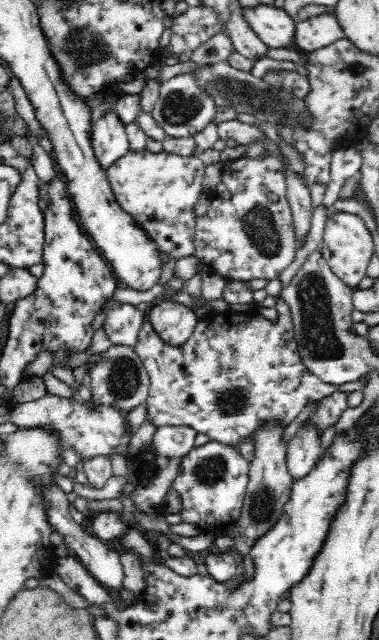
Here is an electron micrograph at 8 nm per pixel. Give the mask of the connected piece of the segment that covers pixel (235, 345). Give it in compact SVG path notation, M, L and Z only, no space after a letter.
M278 299L276 308L278 317L275 321L269 321L269 319L266 319L257 312L236 313L233 311L227 311L222 313L212 311L211 313L200 317L191 338L182 345L171 345L171 343L165 342L158 331L155 330L153 324L151 324L151 319L146 313L146 319L139 331L138 337L136 338L136 343L134 344L134 350L141 358L141 361L144 363L144 366L151 378L150 397L145 402L149 413L147 419L152 420L158 428L169 425L191 426L193 429L196 429L198 433L208 435L211 440L225 443L227 445L235 445L237 447L240 442L244 442L246 440L251 441L251 431L259 425L261 418L282 417L282 420L289 424L293 419L295 419L295 417L297 417L297 415L299 415L301 410L306 407L307 404L311 404L312 402L319 403L321 400L330 397L333 393L339 391L339 389L341 389L341 385L323 381L302 362L300 353L298 352L298 344L294 337L294 326L292 323L291 312L288 309L288 306L285 305L281 299Z

